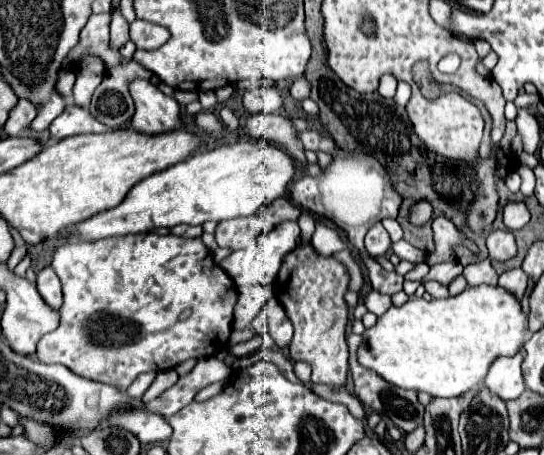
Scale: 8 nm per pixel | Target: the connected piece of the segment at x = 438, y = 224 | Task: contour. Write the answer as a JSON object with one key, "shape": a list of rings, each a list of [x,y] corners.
{"shape":[[[436,217],[432,221],[432,229],[434,229],[434,251],[426,255],[426,263],[428,265],[436,265],[442,261],[452,261],[454,259],[454,247],[462,245],[466,249],[470,249],[474,255],[478,255],[478,247],[464,237],[464,233],[446,217]]]}

